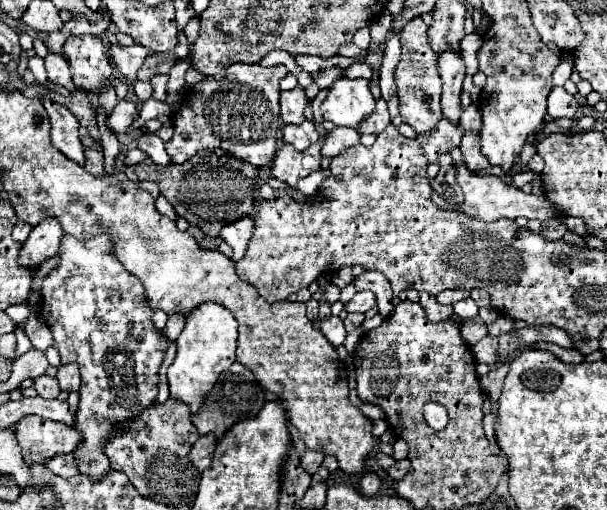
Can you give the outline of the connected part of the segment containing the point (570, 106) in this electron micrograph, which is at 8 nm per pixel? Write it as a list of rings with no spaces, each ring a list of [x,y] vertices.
[[[553,87],[549,95],[549,107],[547,113],[551,119],[559,117],[573,117],[577,111],[577,99],[575,95],[569,95],[563,87]]]

